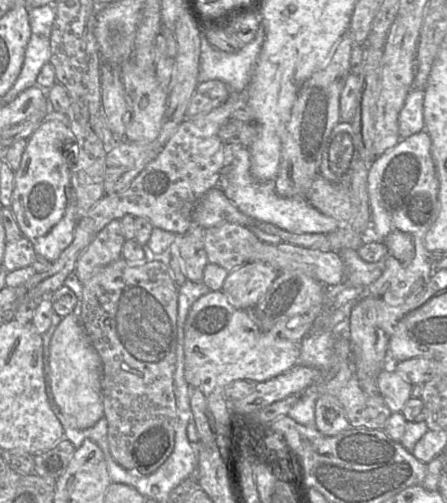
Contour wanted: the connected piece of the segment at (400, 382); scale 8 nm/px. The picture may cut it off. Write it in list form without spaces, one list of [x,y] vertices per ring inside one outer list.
[[[382,370],[377,377],[377,388],[391,412],[401,413],[412,397],[413,385],[396,371]]]

